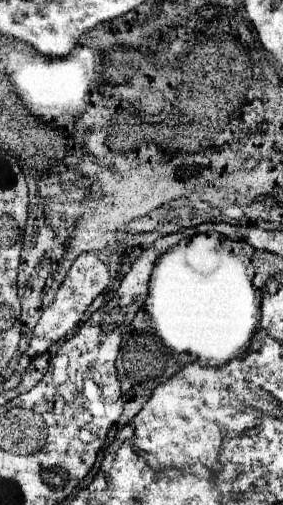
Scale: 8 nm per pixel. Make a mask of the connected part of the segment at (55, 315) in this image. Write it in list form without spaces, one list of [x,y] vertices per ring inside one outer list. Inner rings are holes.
[[[83,253],[79,255],[67,277],[63,279],[53,303],[43,311],[39,323],[35,325],[33,329],[33,337],[31,337],[31,343],[29,343],[29,349],[27,349],[27,355],[29,357],[35,357],[35,355],[41,355],[45,353],[55,341],[63,339],[71,329],[75,329],[83,317],[83,311],[93,303],[93,299],[97,295],[101,295],[105,291],[105,287],[109,285],[109,271],[107,271],[107,265],[95,255],[95,253]]]

